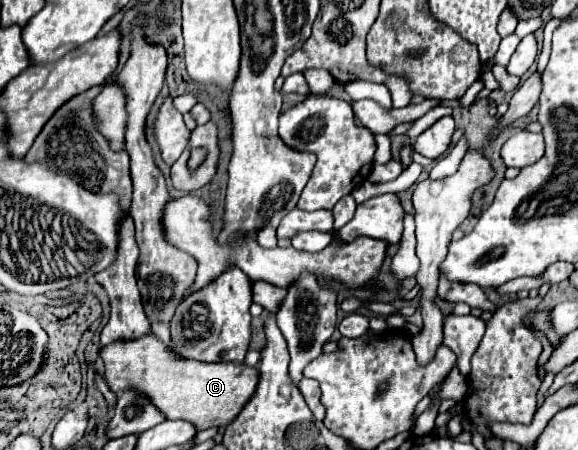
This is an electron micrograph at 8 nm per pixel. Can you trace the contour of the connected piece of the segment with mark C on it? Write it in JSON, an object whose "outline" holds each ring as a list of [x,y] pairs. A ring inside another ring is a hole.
{"outline":[[[154,333],[144,335],[140,339],[132,341],[116,341],[112,345],[106,345],[100,351],[100,359],[104,363],[104,379],[110,391],[120,393],[120,391],[140,391],[146,395],[160,413],[164,413],[164,419],[180,419],[188,421],[196,427],[196,431],[204,431],[210,427],[226,427],[248,403],[248,399],[254,395],[256,385],[258,385],[258,369],[256,367],[246,367],[242,363],[202,363],[202,361],[192,361],[176,355],[172,349],[168,349]]]}

